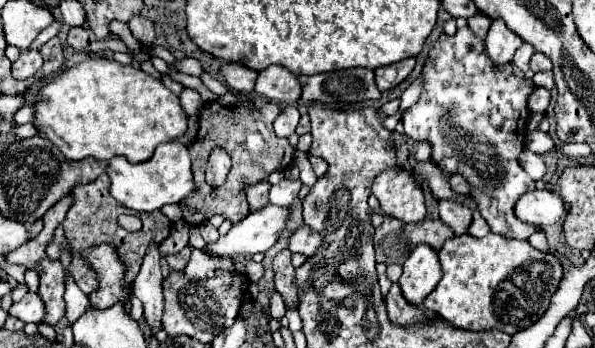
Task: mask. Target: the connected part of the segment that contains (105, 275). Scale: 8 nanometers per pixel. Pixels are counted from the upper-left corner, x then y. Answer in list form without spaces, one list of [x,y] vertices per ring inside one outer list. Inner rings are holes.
[[[101,245],[87,249],[89,263],[99,271],[99,289],[89,295],[89,301],[97,309],[109,309],[119,299],[125,299],[125,310],[131,308],[131,287],[121,287],[125,265],[119,261],[117,251],[111,249],[111,245]]]

